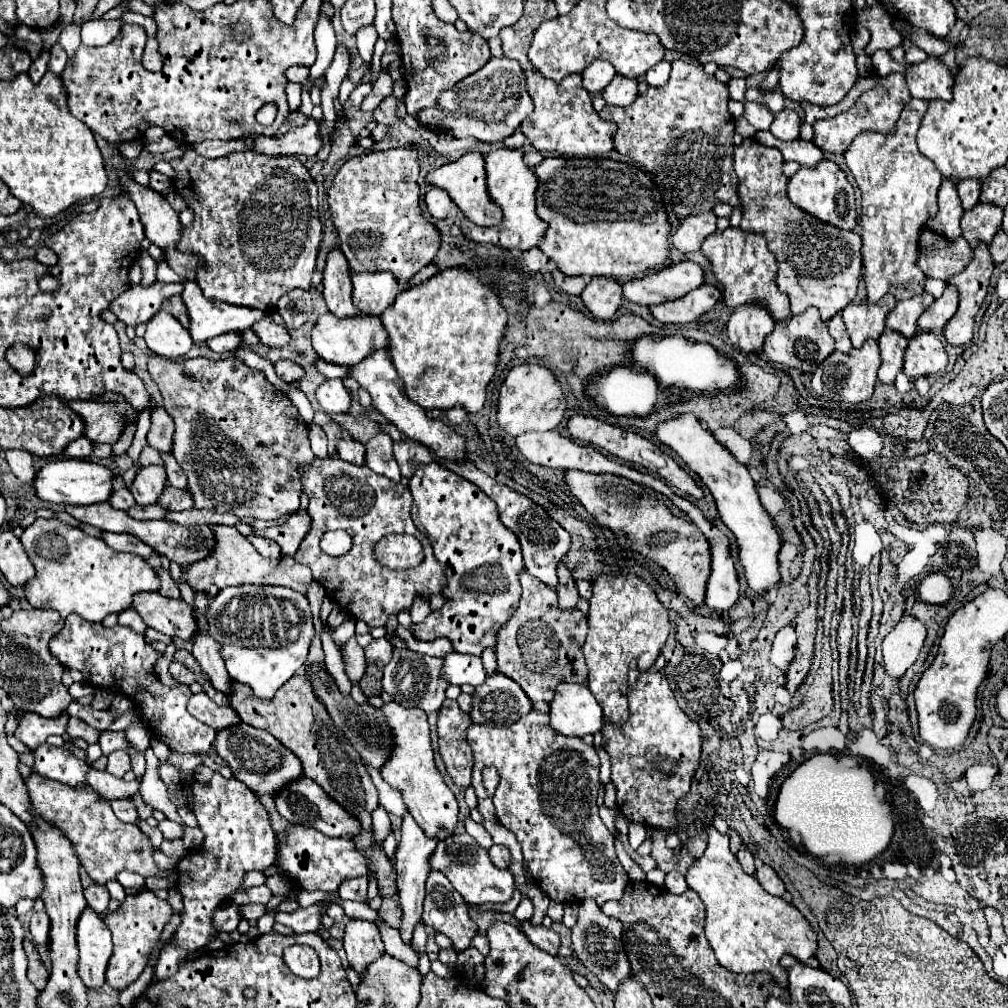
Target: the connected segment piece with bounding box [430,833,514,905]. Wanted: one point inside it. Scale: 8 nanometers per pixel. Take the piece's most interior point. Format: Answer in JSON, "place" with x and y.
{"place":[476,879]}

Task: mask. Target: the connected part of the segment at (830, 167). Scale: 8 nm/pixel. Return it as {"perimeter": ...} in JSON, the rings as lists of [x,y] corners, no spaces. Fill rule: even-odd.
{"perimeter":[[[828,159],[820,161],[816,167],[800,167],[800,171],[788,181],[788,197],[790,201],[800,207],[802,211],[810,213],[812,217],[830,223],[840,229],[854,229],[857,213],[854,189],[846,179],[846,173]]]}

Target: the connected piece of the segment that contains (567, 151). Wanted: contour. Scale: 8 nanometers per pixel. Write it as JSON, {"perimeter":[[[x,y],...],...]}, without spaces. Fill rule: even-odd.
{"perimeter":[[[524,71],[528,81],[528,93],[534,101],[534,111],[522,121],[522,133],[538,151],[556,151],[560,155],[596,155],[602,157],[614,149],[616,125],[602,121],[592,107],[592,99],[582,87],[580,75],[564,79],[564,87],[544,79],[538,71]]]}

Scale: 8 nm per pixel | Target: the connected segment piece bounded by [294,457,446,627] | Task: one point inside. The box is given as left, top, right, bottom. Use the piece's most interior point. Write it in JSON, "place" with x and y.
{"place":[342,496]}

